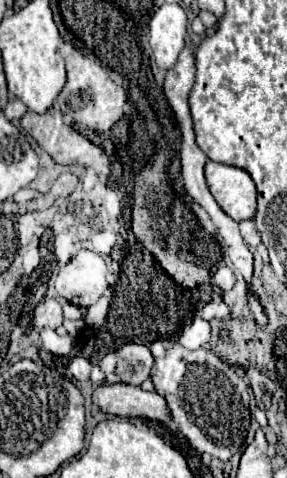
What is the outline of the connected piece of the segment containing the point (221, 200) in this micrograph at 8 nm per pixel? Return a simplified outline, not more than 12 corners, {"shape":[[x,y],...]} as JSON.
{"shape":[[209,160],[205,180],[233,220],[255,216],[249,172]]}

